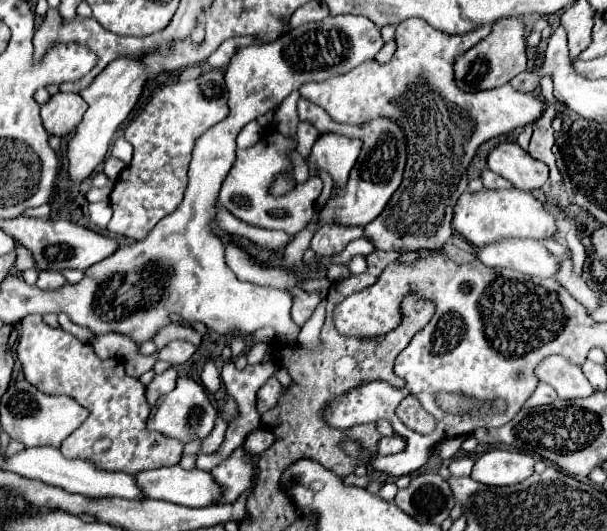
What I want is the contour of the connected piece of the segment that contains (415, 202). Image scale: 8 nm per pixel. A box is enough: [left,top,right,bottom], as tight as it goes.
[299,17,543,251]

